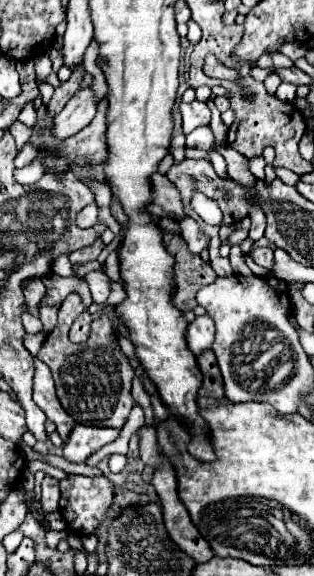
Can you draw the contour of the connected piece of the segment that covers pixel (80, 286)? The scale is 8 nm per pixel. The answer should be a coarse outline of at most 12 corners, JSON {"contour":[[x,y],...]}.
{"contour":[[43,276],[47,294],[39,306],[59,306],[73,292],[85,308],[91,306],[91,292],[79,278]]}

